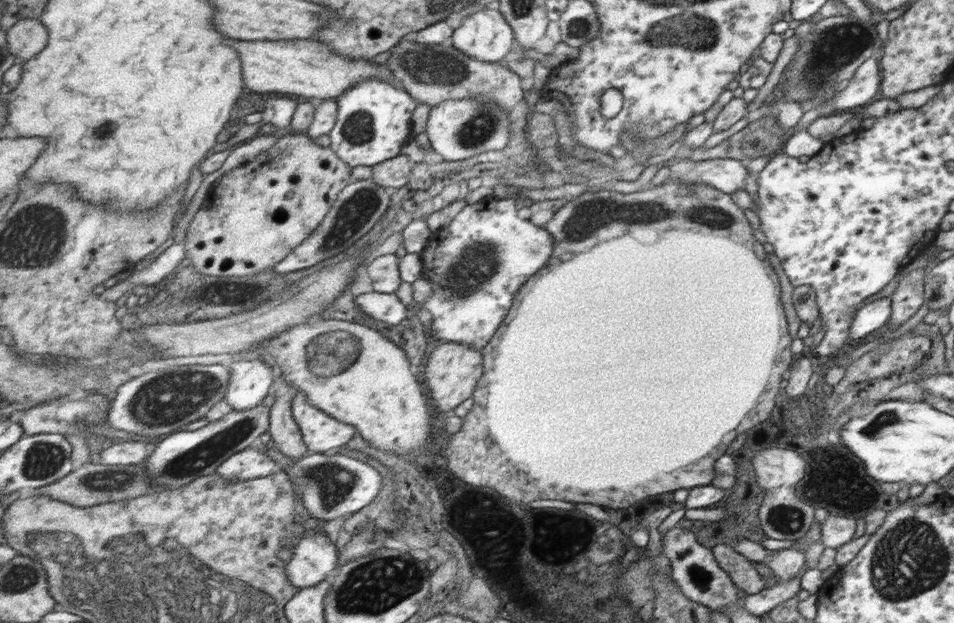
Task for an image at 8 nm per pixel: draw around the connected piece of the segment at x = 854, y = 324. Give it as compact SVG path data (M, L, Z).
M882 297L858 308L847 329L851 340L863 338L865 334L877 330L879 326L888 322L891 312L890 297Z

